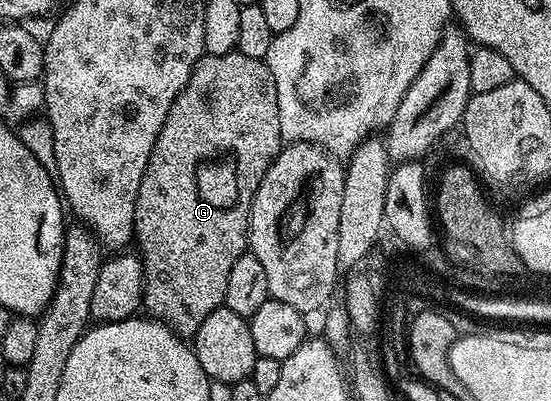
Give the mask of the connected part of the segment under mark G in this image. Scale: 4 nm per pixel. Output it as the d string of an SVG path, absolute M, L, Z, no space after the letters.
M236 50L218 56L208 54L202 56L200 62L193 67L193 73L187 86L183 86L183 90L175 98L175 102L167 114L167 122L163 122L163 130L159 130L155 150L151 150L151 158L147 162L147 170L143 170L143 182L139 182L139 194L135 202L135 218L133 219L135 248L141 257L141 264L145 268L143 308L152 319L166 324L172 332L176 332L182 338L192 338L199 330L199 326L203 326L207 314L211 314L216 308L224 305L227 294L227 277L231 275L231 266L235 266L237 259L250 247L249 213L253 199L256 191L259 190L264 174L267 173L268 168L282 149L283 141L279 126L279 102L275 90L275 78L264 60L247 58L247 54Z

